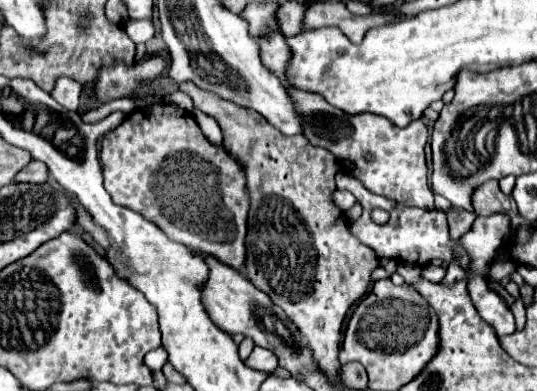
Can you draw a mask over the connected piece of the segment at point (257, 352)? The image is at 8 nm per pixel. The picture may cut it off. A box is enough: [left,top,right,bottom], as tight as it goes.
[245,346,279,372]

